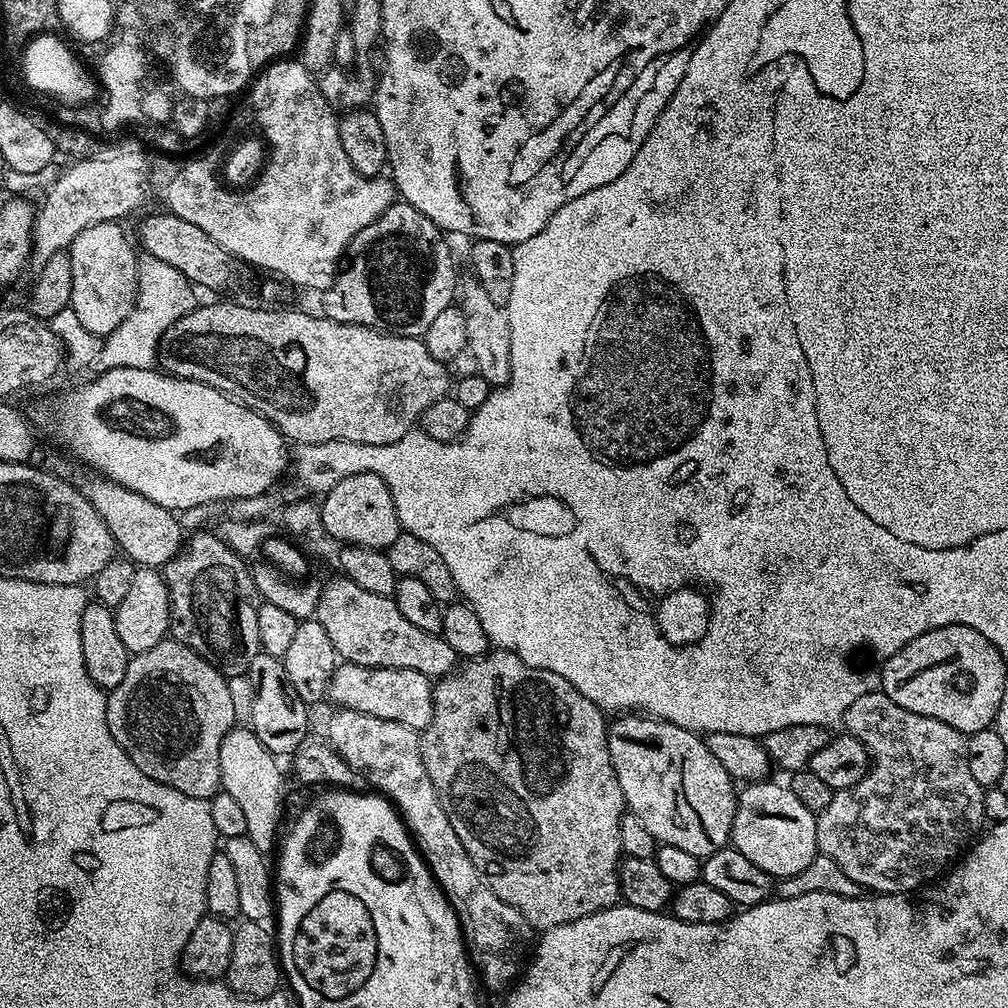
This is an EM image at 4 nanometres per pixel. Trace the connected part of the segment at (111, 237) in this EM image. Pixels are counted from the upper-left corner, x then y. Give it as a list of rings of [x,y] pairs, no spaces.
[[[102,222],[82,230],[78,238],[74,238],[72,245],[67,248],[70,267],[74,270],[74,290],[70,307],[78,314],[78,319],[88,332],[89,337],[103,338],[109,336],[118,326],[122,326],[124,319],[132,313],[138,295],[138,252],[128,241],[126,233],[116,222]]]

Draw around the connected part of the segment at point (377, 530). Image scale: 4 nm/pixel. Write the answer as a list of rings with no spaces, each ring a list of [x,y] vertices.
[[[350,474],[334,487],[323,493],[322,526],[329,537],[333,536],[344,546],[354,548],[379,548],[387,550],[390,542],[402,531],[402,521],[394,506],[394,498],[378,474]]]

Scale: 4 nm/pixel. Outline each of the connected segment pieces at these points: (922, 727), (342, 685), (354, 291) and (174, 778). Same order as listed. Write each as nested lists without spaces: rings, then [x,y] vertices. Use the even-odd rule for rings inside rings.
[[[883,690],[867,692],[862,694],[862,698],[857,698],[851,704],[850,710],[846,710],[842,727],[844,727],[843,731],[847,735],[858,738],[858,742],[862,742],[862,746],[870,754],[870,763],[868,772],[862,778],[862,782],[858,782],[849,788],[833,791],[830,806],[826,806],[826,810],[822,810],[816,816],[816,846],[819,855],[834,858],[834,862],[838,862],[838,870],[842,870],[842,874],[846,874],[846,878],[854,878],[854,882],[861,890],[867,890],[872,894],[915,893],[919,889],[916,888],[919,884],[925,883],[924,885],[927,885],[932,882],[927,882],[927,880],[934,879],[936,875],[939,877],[973,843],[974,837],[981,831],[981,829],[979,830],[980,823],[984,824],[986,820],[983,812],[985,789],[981,788],[978,782],[974,782],[974,778],[970,774],[968,741],[965,733],[954,730],[954,726],[946,726],[946,722],[938,722],[938,718],[926,718],[922,714],[914,714],[910,710],[898,706],[898,702],[894,702]],[[876,728],[888,729],[876,736]]]
[[[347,662],[341,663],[328,684],[327,699],[336,703],[337,709],[349,708],[374,718],[386,718],[417,730],[424,729],[432,720],[432,690],[434,684],[418,670],[371,668]]]
[[[403,202],[392,204],[348,245],[346,263],[337,271],[336,281],[322,293],[323,315],[339,324],[379,328],[393,336],[423,337],[424,332],[430,330],[430,322],[434,322],[442,310],[453,307],[458,296],[456,260],[444,239],[446,236],[442,229],[426,218],[422,210]]]
[[[165,638],[145,652],[137,652],[129,659],[122,682],[107,693],[106,726],[122,750],[150,778],[190,794],[190,798],[211,800],[220,786],[218,750],[222,750],[222,738],[237,723],[238,713],[230,698],[230,686],[224,673],[219,672],[206,658],[202,658],[190,646],[171,638]]]

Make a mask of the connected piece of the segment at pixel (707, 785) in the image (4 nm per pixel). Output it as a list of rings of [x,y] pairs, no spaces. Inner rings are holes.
[[[620,714],[608,725],[608,749],[610,762],[614,762],[614,774],[618,774],[618,786],[622,786],[627,811],[636,815],[638,822],[654,834],[656,841],[679,846],[681,850],[701,858],[729,847],[738,788],[725,767],[707,749],[703,735],[643,714]]]

